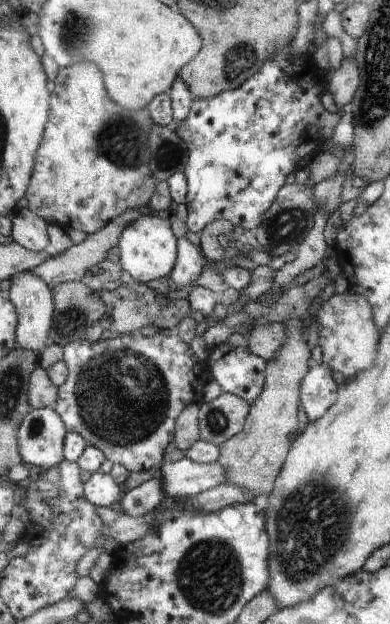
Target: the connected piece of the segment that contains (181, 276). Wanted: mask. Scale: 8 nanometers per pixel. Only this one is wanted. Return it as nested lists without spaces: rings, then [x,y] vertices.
[[[185,237],[179,238],[176,266],[167,278],[172,279],[176,286],[193,284],[207,263],[200,246],[195,246]]]

